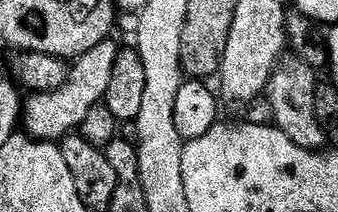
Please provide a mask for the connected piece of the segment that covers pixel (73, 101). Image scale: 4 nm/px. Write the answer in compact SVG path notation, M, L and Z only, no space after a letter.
M110 38L99 42L95 50L77 57L69 70L69 83L50 92L30 95L23 104L23 128L35 140L60 141L61 137L76 133L82 127L88 112L104 101L107 86L111 86L111 70L115 70L119 44Z

